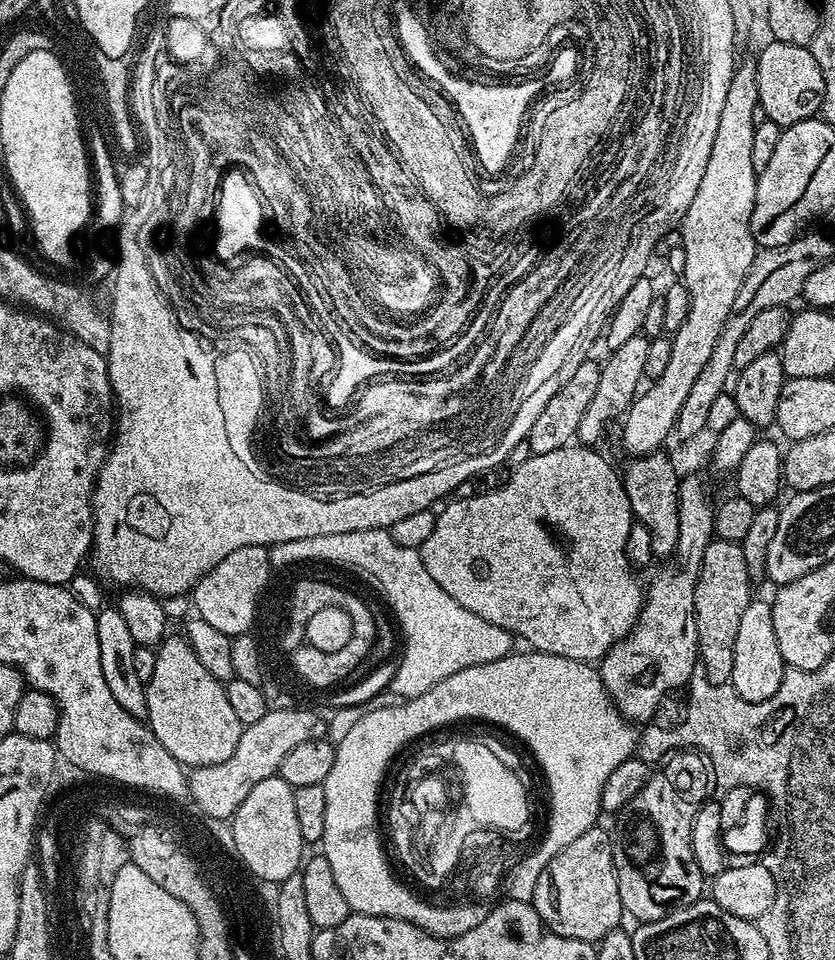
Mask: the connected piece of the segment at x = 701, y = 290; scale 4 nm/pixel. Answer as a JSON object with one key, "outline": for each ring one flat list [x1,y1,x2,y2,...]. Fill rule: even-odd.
{"outline":[[741,59,734,70,726,103,722,105,722,119,710,150,710,162,706,162,706,174,702,174,698,194,694,194,694,202,690,202,682,225,682,245,686,250,682,282,690,294,688,317,671,337,670,363,666,371,637,395,622,417,624,448,632,452,628,454,633,457,663,449,664,439,673,435,682,402,686,402,690,386,698,382,702,366,710,359,718,334,722,334,722,326,726,326,726,318,734,306,734,298,738,298,738,290,742,290,742,282,756,257,758,246,748,219,756,197,758,174,754,170,753,111,759,104,756,61]]}

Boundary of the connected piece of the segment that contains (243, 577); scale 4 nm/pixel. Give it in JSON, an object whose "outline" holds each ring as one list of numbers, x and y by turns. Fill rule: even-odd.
{"outline":[[263,544,242,546,226,554,226,558,222,558,222,562,218,562,218,566,207,572,192,589,190,599,195,615,210,622,214,630,229,638,251,633,252,623,256,620,256,603,268,584,268,572,270,573,268,548]]}

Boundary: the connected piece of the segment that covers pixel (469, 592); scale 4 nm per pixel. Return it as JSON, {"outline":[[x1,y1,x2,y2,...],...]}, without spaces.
{"outline":[[569,446,562,450,553,450,551,454,529,455,512,472,512,477,501,488,492,488,489,492,477,491,474,498,465,500,453,499,452,504,445,503,439,509,440,517,436,525,428,532,424,545,419,545,418,551,426,566,430,578,458,602,458,606,466,606,470,614,478,614,478,618,486,618,486,622,494,622,494,626,502,626,502,630,511,632,513,637,525,640,529,649,554,654,562,658,574,658,585,662,599,662,606,653,622,638,632,633,637,618,640,617,640,607,644,605,645,589,640,588,636,581,634,566,628,561,626,554,626,538,630,538,630,526,634,523,630,498,626,498,624,481,621,473,612,469,612,464,604,456,596,453,592,446]]}

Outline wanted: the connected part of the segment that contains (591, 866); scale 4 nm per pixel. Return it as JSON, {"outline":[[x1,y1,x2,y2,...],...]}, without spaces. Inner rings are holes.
{"outline":[[600,826,591,828,586,830,586,834,582,834,582,838,574,838,570,846,566,846,561,852,554,854,554,858,550,858,550,862,534,881,536,913,540,915,544,927,555,936,599,942,606,934,621,927,620,916,625,915,625,910,622,898,618,894,618,878,612,853,614,840,611,835,608,837,602,828]]}

